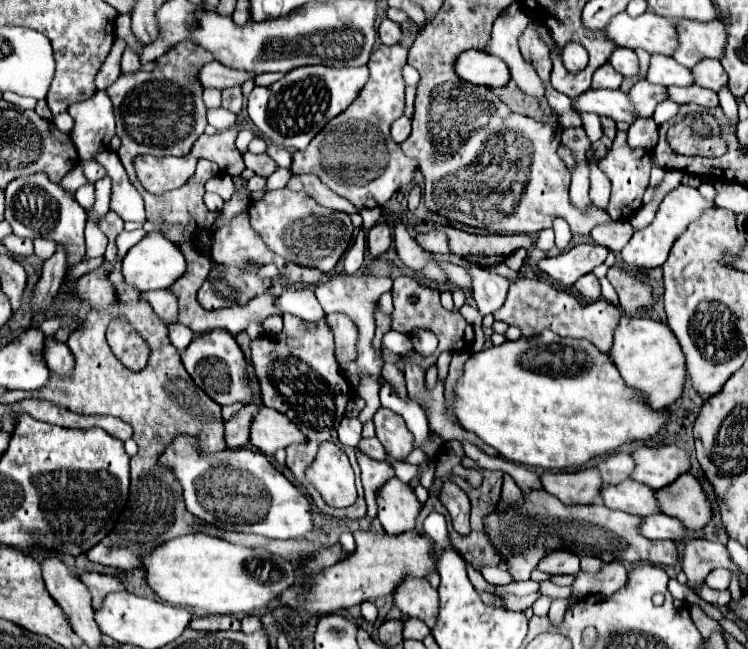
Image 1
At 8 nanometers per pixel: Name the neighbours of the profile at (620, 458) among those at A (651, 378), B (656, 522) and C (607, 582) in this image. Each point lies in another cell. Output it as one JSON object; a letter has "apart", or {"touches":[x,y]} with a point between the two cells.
{"A":"apart","B":"apart","C":"apart"}

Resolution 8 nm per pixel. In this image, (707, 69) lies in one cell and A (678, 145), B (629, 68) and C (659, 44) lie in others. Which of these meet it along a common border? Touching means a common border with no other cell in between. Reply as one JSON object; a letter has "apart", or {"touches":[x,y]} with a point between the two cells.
{"A":"apart","B":"apart","C":"apart"}

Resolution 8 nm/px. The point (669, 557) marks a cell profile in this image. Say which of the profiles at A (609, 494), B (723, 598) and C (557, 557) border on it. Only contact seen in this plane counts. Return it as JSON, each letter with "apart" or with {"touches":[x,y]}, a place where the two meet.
{"A":{"touches":[620,510]},"B":"apart","C":{"touches":[557,549]}}

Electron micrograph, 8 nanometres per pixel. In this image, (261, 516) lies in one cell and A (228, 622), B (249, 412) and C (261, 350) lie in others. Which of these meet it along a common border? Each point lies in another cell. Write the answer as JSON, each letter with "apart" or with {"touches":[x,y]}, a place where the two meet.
{"A":"apart","B":{"touches":[235,448]},"C":{"touches":[307,496]}}

